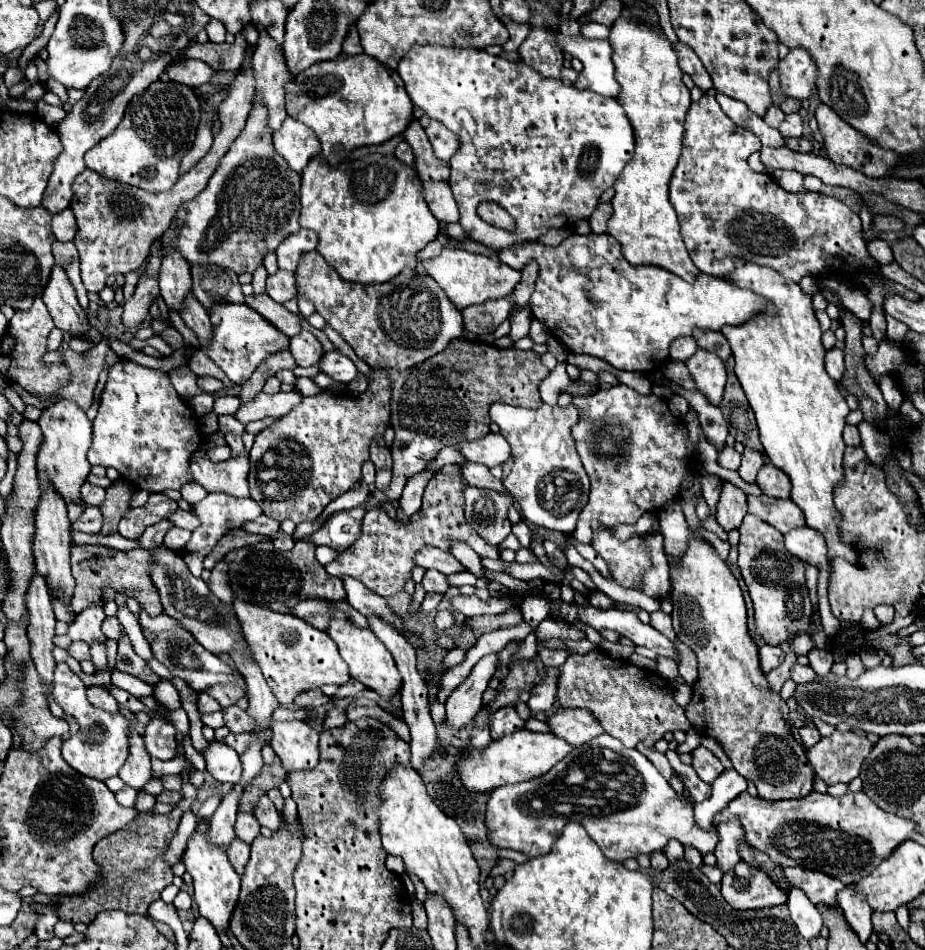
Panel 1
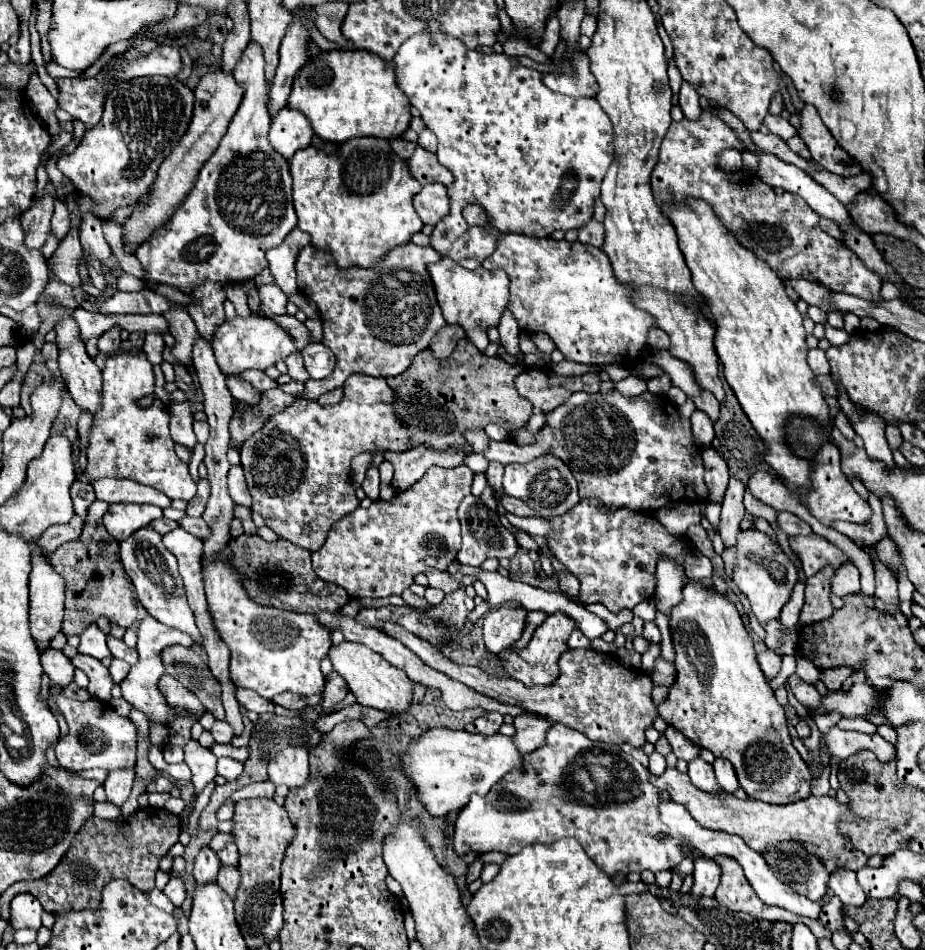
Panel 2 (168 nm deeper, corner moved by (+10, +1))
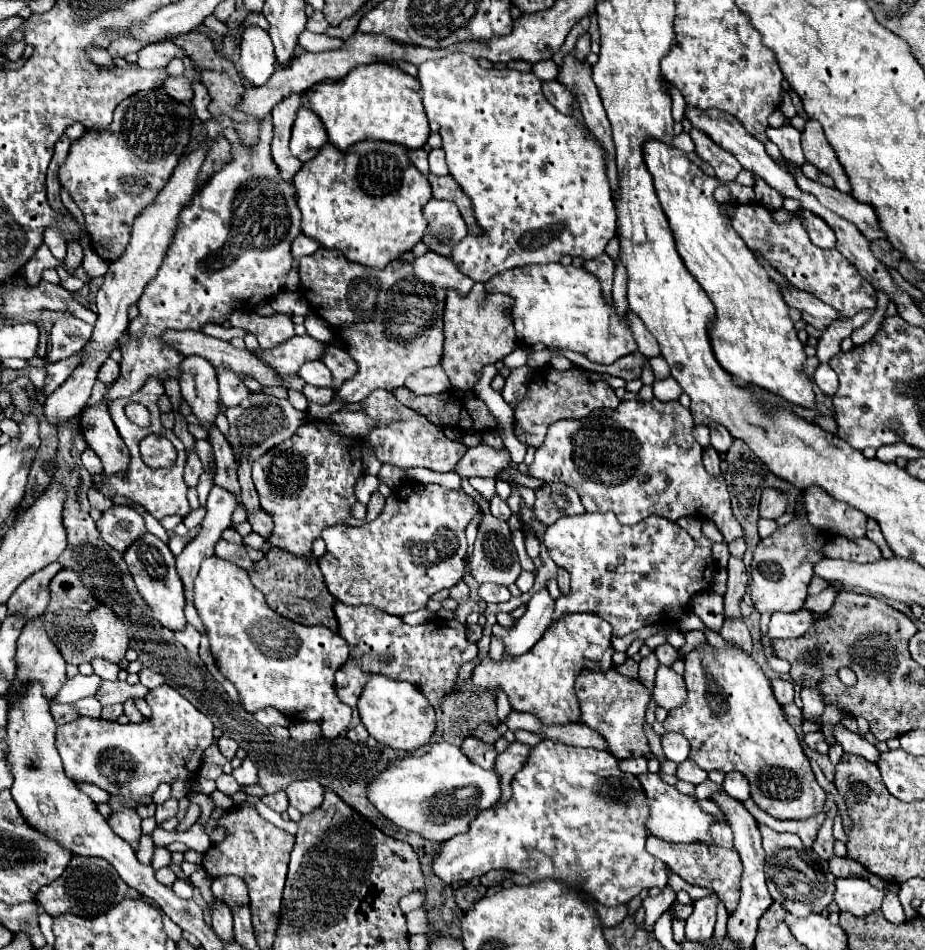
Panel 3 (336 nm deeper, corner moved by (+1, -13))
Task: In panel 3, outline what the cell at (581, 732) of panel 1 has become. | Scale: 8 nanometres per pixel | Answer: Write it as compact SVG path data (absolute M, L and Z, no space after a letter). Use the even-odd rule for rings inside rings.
M515 740L509 744L509 748L505 752L501 752L497 756L495 770L501 774L501 788L503 788L499 802L507 802L507 798L511 796L511 780L521 770L521 766L525 766L525 758L529 758L531 748L533 746Z

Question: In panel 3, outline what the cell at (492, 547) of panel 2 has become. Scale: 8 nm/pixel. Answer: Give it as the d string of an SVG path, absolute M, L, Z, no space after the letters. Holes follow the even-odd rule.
M485 510L483 520L479 524L477 540L473 544L473 552L471 552L471 558L469 558L469 568L471 568L471 576L479 584L493 582L493 584L503 584L503 586L515 584L517 576L523 572L519 558L517 558L517 550L511 542L511 530L509 530L507 522L495 518L489 510Z

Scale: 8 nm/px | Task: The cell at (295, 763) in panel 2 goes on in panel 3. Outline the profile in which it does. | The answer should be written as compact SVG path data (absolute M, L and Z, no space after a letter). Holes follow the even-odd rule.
M297 780L287 786L289 804L301 814L309 814L323 802L323 786L317 780Z

